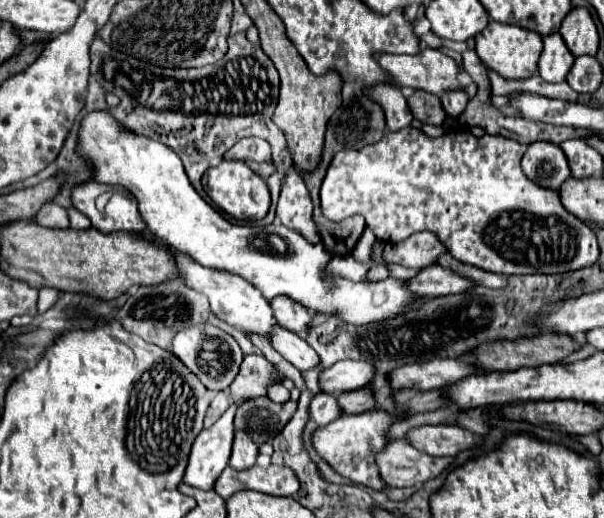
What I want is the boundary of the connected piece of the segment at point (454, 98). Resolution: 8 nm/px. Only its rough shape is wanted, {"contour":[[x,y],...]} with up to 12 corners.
{"contour":[[464,90],[440,96],[448,116],[458,118],[468,104]]}

